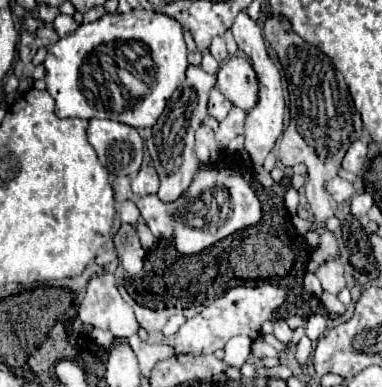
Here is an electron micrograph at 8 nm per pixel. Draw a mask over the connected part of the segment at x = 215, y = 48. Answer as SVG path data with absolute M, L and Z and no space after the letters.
M215 38L215 40L211 42L211 46L209 46L209 52L213 54L213 58L215 58L217 62L223 62L223 60L229 56L229 52L227 52L227 48L225 48L225 40L223 40L223 38Z

